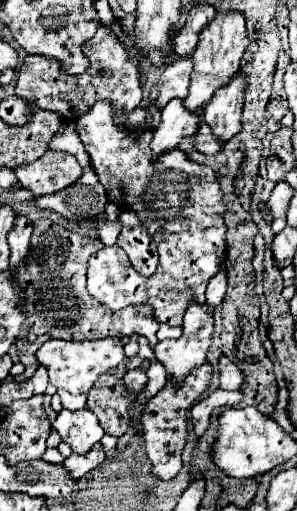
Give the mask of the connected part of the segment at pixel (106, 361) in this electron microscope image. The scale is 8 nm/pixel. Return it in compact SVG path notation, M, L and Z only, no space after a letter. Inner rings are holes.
M104 338L104 340L92 340L92 342L80 342L80 344L64 342L64 340L50 340L38 348L36 358L42 366L48 368L50 384L54 384L56 388L64 388L70 394L78 396L78 394L88 394L88 390L92 388L92 384L102 372L116 368L124 360L124 346L118 338Z

